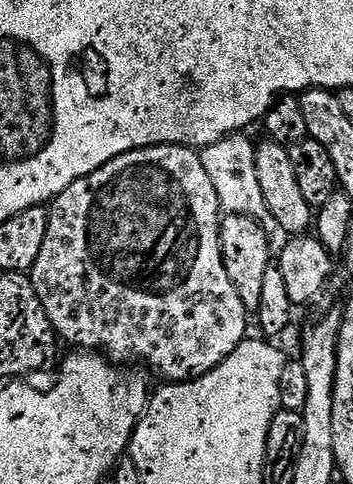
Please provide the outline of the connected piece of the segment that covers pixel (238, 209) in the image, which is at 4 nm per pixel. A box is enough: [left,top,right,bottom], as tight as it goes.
[205,136,288,248]

